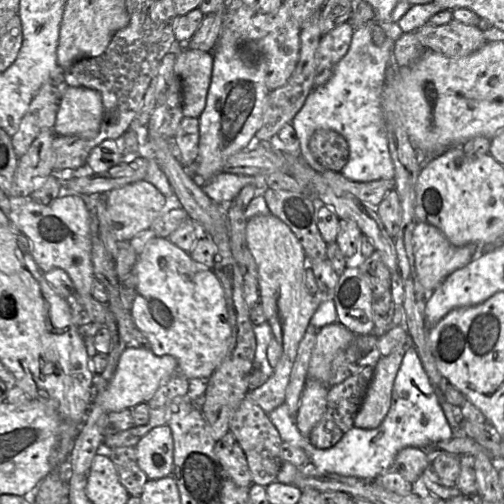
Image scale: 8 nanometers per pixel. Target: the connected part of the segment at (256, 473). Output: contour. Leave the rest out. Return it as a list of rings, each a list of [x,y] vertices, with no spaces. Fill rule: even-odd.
[[[244,398],[230,420],[229,431],[234,435],[246,455],[253,483],[264,487],[273,483],[283,463],[280,449],[283,441],[270,421],[268,413],[257,404]]]

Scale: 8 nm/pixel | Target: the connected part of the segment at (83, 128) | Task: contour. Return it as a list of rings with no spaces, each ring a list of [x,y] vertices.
[[[68,86],[60,103],[54,131],[57,135],[94,138],[101,126],[101,94],[86,87]]]

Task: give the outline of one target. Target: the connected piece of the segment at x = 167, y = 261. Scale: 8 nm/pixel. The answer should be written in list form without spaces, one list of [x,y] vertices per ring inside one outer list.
[[[159,236],[151,239],[138,255],[135,269],[138,284],[131,314],[135,326],[148,338],[150,349],[157,356],[174,356],[178,370],[189,380],[208,380],[225,358],[232,335],[224,290],[213,270],[195,262],[189,252],[173,244],[169,238]]]

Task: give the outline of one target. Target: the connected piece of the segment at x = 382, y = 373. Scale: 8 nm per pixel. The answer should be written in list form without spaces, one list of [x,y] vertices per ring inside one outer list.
[[[406,346],[396,348],[389,355],[379,358],[361,407],[354,418],[354,427],[374,429],[382,423],[390,408],[394,380],[407,349]]]

